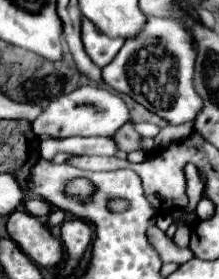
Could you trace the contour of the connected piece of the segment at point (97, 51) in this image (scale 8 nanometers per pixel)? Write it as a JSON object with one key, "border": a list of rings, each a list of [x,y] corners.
{"border":[[[83,16],[83,24],[81,24],[81,38],[83,38],[85,52],[99,68],[107,66],[107,62],[111,62],[115,58],[115,54],[121,50],[123,42],[125,42],[123,38],[109,38],[107,34],[99,32],[95,28],[95,24],[85,16]]]}

